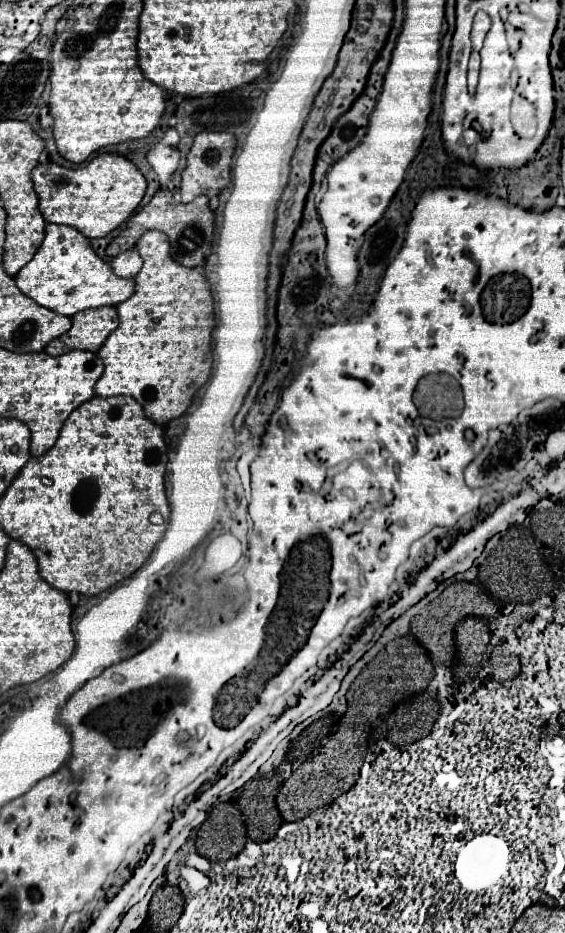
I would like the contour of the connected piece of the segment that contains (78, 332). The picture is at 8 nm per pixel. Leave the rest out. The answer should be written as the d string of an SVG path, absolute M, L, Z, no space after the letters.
M113 306L79 312L73 316L73 328L63 336L59 336L57 340L49 342L45 352L49 356L61 356L75 348L97 352L117 326L119 316Z

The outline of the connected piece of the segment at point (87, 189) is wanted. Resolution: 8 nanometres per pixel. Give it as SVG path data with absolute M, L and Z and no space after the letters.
M97 154L81 168L63 168L55 162L37 164L31 172L35 192L39 196L39 210L45 222L67 224L83 232L87 238L103 238L119 224L123 224L141 204L147 182L139 168L121 154Z

